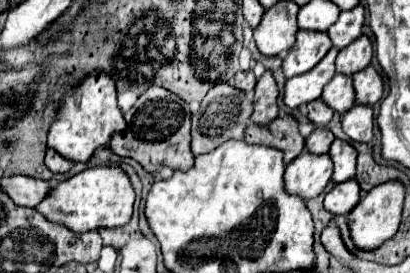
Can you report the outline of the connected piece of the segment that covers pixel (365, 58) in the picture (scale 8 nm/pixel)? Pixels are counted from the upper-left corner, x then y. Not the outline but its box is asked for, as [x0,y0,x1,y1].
[337,35,373,75]

